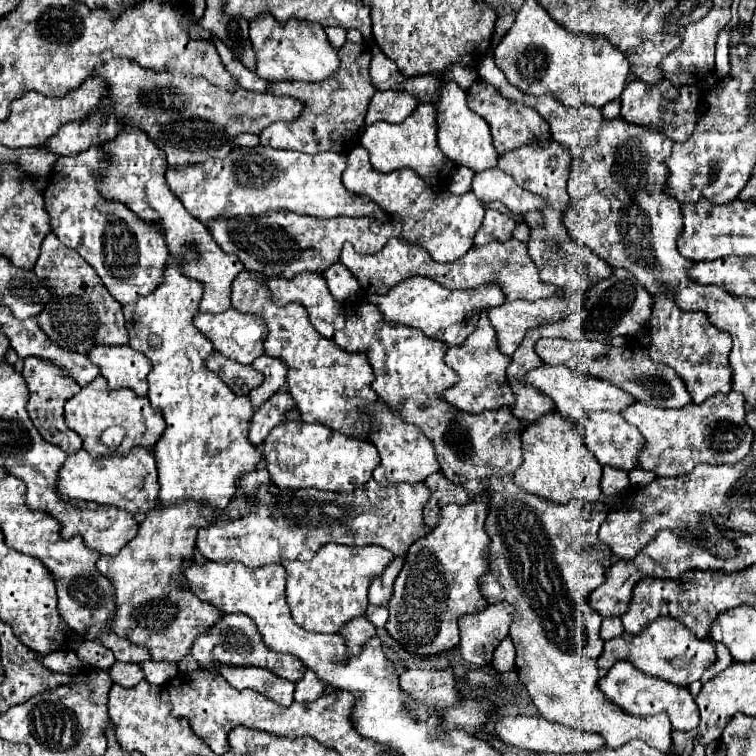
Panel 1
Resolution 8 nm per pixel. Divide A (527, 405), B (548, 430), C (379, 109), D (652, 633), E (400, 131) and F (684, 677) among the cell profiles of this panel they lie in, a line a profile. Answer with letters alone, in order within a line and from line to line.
A
B
C
D F
E

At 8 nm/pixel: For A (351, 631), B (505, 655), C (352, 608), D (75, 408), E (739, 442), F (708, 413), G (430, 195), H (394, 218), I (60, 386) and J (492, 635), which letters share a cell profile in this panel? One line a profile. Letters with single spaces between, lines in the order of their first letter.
A
B
C
D
E F
G H
I
J

